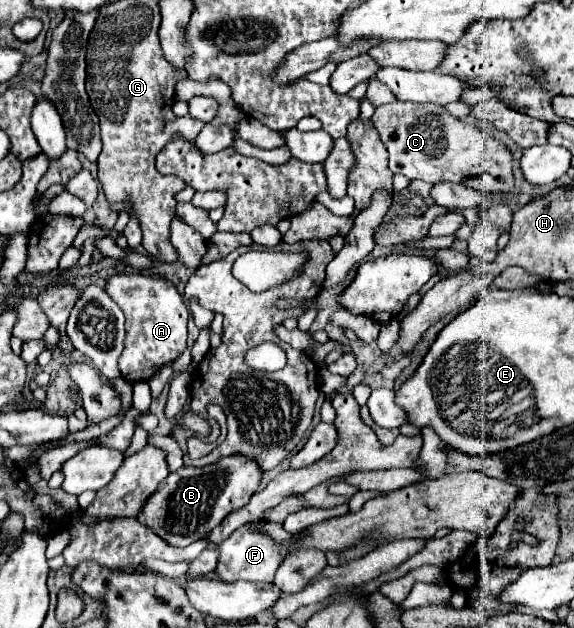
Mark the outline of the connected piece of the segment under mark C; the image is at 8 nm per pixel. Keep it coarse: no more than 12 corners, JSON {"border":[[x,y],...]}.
{"border":[[391,102],[371,120],[389,170],[491,196],[513,152],[445,106]]}

